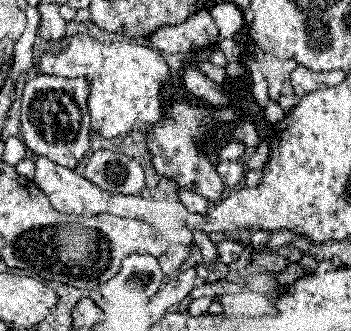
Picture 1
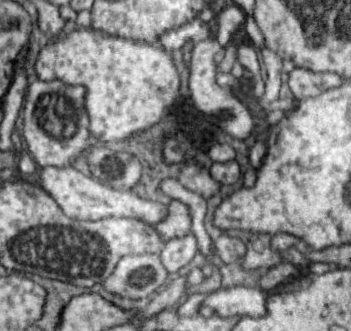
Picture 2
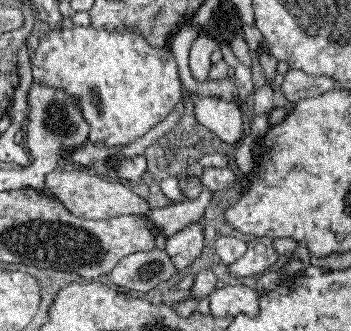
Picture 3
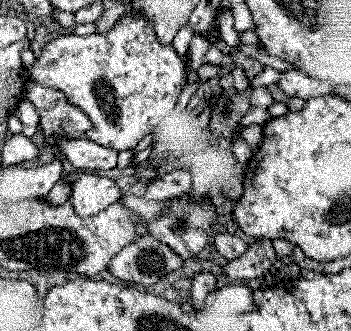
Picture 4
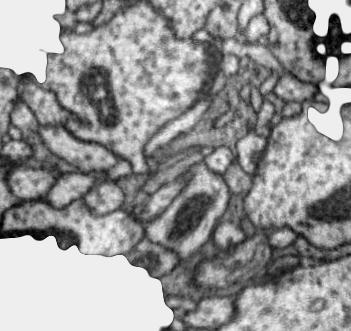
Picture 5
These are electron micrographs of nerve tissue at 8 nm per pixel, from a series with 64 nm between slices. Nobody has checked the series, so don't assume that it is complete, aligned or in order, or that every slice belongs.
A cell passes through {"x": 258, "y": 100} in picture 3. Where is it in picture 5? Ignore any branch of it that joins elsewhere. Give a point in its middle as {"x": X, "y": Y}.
{"x": 262, "y": 128}

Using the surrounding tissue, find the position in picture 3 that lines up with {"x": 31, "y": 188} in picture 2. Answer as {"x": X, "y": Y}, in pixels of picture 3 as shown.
{"x": 24, "y": 186}

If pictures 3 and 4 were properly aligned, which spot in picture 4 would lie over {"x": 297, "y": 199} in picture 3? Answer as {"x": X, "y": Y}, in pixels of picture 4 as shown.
{"x": 290, "y": 200}

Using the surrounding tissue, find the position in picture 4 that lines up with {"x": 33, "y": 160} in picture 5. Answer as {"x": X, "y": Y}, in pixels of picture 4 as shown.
{"x": 36, "y": 163}

